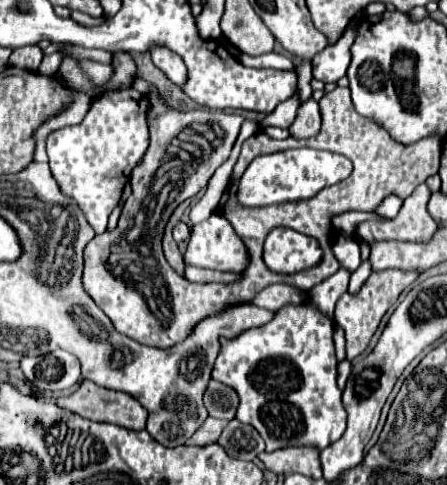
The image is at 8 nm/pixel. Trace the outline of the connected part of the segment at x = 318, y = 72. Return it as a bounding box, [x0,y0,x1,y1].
[311,25,357,83]

